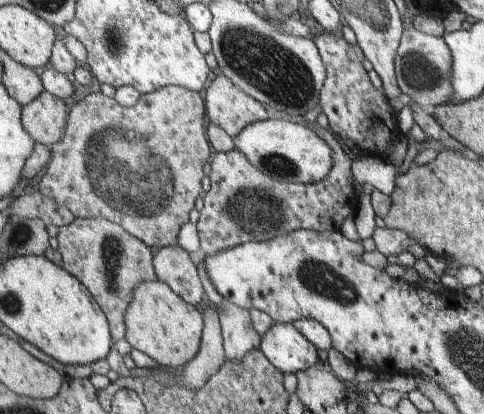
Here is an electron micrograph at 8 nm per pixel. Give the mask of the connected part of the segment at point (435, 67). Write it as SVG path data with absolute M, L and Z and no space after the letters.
M412 27L402 30L401 39L394 57L395 84L402 94L426 110L449 102L451 96L451 56L441 37L428 36Z

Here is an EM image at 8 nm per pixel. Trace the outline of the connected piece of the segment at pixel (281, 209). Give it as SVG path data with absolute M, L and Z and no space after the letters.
M329 126L319 128L316 132L329 142L329 146L333 146L335 166L328 178L315 184L279 182L253 166L247 154L239 148L218 153L213 158L212 171L203 196L204 207L197 224L204 255L219 254L231 246L252 241L275 240L295 230L339 231L349 214L356 215L359 197L355 195L349 180L354 177L354 160L341 148L341 142L333 136Z

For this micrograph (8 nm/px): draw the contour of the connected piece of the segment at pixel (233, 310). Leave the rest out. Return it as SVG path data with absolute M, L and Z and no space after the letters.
M225 299L221 304L220 322L225 356L229 362L241 362L251 350L260 349L262 337L251 322L251 311Z

